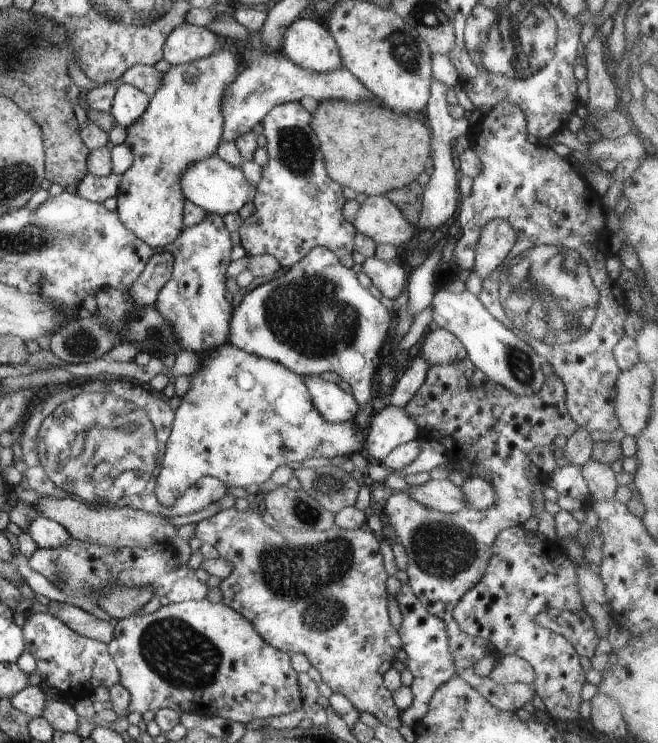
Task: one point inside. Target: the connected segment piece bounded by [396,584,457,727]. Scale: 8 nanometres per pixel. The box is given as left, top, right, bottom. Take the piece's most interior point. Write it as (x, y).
(423, 637)

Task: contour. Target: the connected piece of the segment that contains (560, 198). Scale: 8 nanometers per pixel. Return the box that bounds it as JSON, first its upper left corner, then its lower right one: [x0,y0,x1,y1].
[454,101,637,433]

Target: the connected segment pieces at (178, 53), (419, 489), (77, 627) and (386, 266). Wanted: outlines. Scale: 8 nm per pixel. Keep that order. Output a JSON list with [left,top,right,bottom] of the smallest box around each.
[[162,22,223,65],[409,478,468,513],[48,602,115,645],[362,257,408,302]]

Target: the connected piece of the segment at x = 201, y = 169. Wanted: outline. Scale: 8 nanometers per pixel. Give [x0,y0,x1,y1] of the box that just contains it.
[180,154,253,217]

